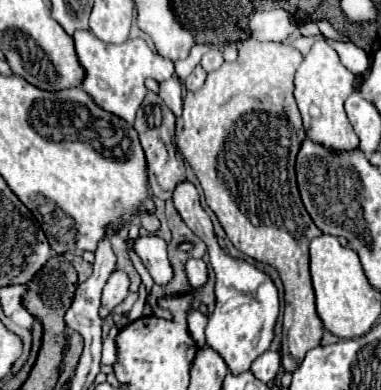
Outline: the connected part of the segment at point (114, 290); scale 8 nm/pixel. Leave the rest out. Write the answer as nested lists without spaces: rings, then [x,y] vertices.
[[[121,271],[111,273],[109,281],[103,287],[99,317],[105,319],[107,315],[111,315],[113,309],[127,297],[127,293],[129,293],[129,277],[125,273],[121,273]]]

